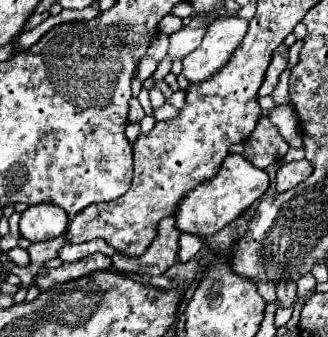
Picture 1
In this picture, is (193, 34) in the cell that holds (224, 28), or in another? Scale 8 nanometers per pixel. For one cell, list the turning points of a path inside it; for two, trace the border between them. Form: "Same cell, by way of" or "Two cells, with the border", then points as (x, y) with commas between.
Two cells, with the border (182, 60), (201, 45), (213, 17)

